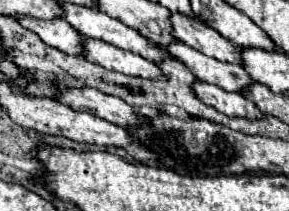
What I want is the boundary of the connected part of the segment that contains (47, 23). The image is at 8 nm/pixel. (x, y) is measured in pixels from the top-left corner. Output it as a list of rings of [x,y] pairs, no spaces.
[[[16,16],[16,20],[20,22],[20,26],[38,34],[44,44],[48,44],[60,52],[80,54],[80,50],[82,50],[82,46],[80,46],[82,36],[76,30],[72,30],[72,26],[68,26],[68,22],[64,22],[64,18],[38,20],[32,16]]]

